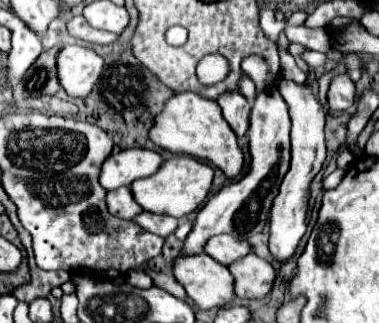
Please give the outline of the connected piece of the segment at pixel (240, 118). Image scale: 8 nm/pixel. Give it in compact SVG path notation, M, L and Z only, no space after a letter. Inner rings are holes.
M225 92L219 96L217 104L221 106L227 124L233 128L233 132L237 132L237 138L243 138L249 130L251 102L245 100L239 92Z

